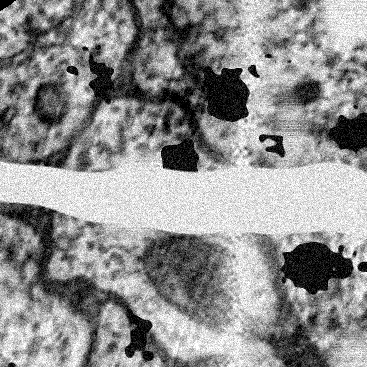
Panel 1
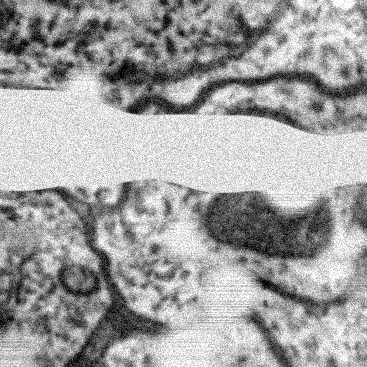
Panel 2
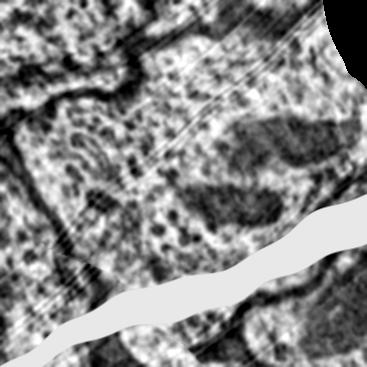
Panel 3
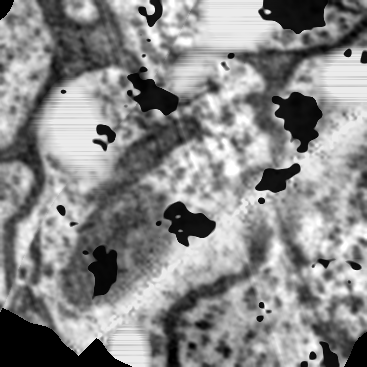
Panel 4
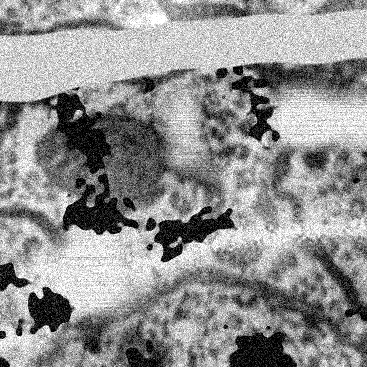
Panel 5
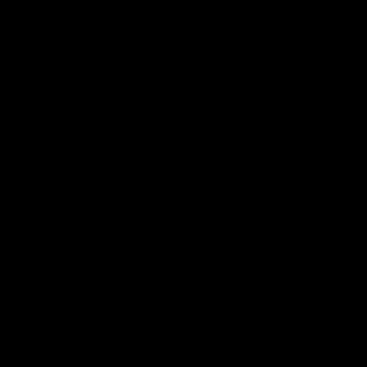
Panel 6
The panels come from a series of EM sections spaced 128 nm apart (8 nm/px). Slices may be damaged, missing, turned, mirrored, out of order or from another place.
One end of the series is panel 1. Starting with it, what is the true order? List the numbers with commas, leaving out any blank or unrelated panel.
1, 2, 5, 4, 3

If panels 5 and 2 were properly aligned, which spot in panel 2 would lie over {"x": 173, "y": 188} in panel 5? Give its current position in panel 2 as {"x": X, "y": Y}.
{"x": 204, "y": 209}

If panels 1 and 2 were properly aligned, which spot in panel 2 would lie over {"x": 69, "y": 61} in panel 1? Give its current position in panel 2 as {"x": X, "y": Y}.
{"x": 53, "y": 247}

